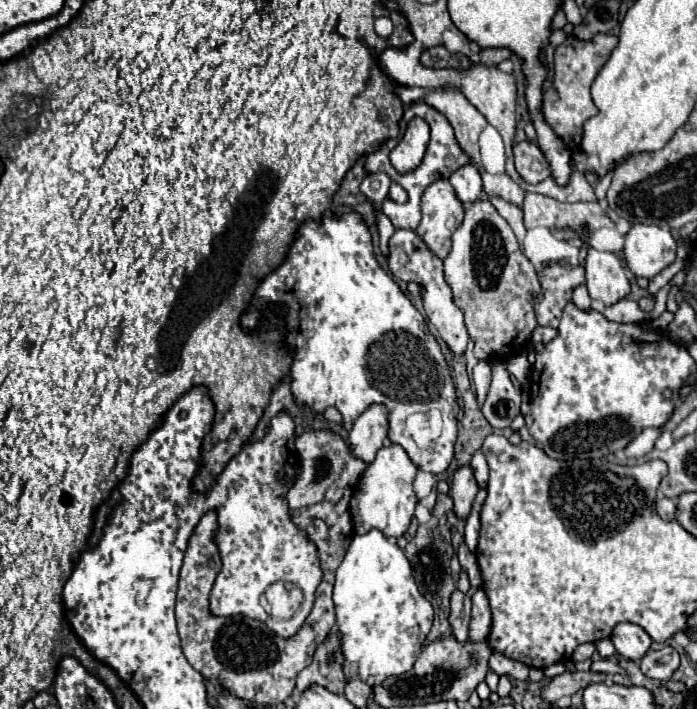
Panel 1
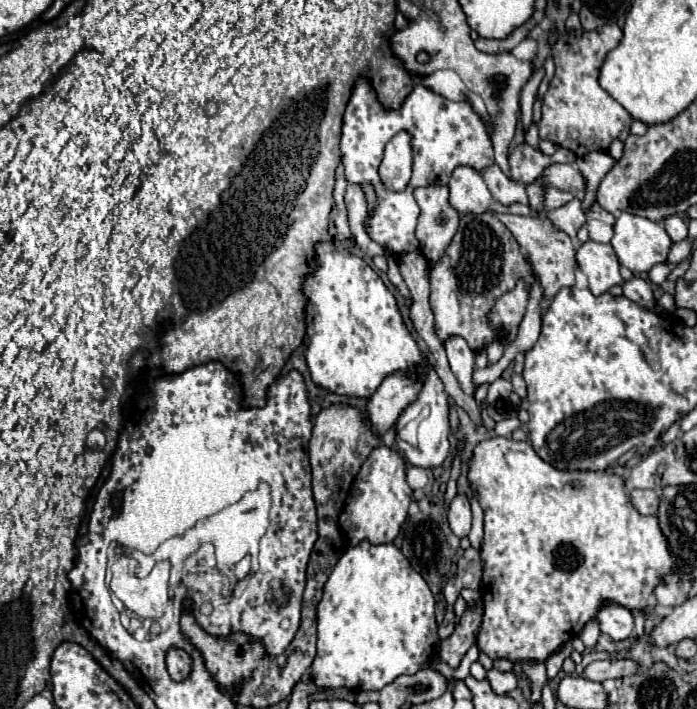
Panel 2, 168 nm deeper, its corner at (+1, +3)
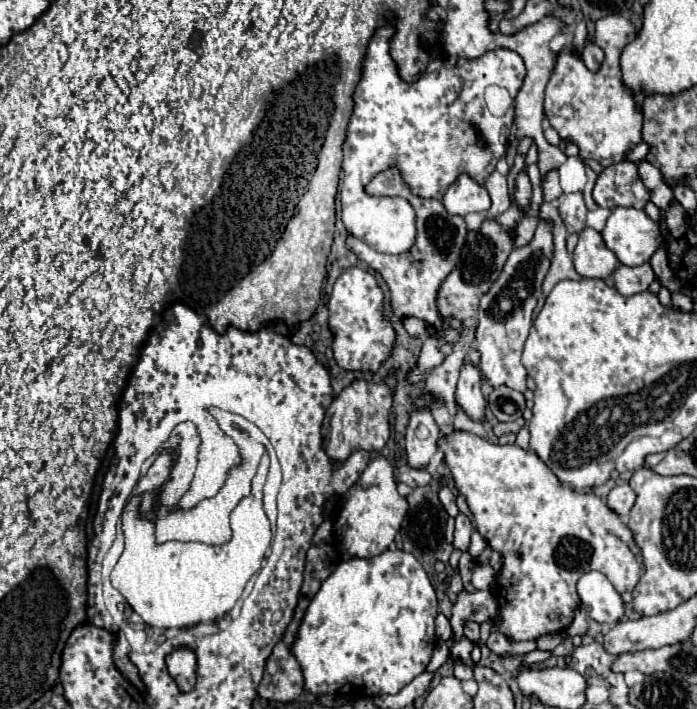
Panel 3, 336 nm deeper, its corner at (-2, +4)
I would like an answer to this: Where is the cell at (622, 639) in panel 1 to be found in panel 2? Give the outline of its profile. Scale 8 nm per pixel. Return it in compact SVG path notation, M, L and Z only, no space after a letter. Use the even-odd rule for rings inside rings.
M606 605L596 615L600 631L610 635L614 641L626 641L634 631L634 617L620 605Z

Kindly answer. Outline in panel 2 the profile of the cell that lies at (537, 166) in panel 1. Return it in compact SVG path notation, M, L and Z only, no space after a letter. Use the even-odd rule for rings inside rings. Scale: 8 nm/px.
M520 143L510 155L508 155L508 161L510 161L510 173L512 173L512 179L522 183L522 185L530 185L534 183L542 173L544 169L548 169L552 163L574 163L576 161L576 155L568 149L562 149L558 147L554 155L544 155L540 153L538 149L534 149L532 145L528 143Z

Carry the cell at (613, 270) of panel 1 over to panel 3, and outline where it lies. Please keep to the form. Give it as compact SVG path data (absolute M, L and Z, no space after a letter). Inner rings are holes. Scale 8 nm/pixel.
M583 228L573 250L573 264L583 278L607 278L617 268L617 256L603 244L597 230Z

